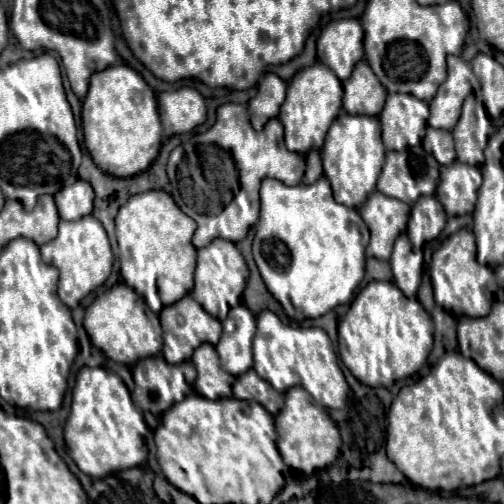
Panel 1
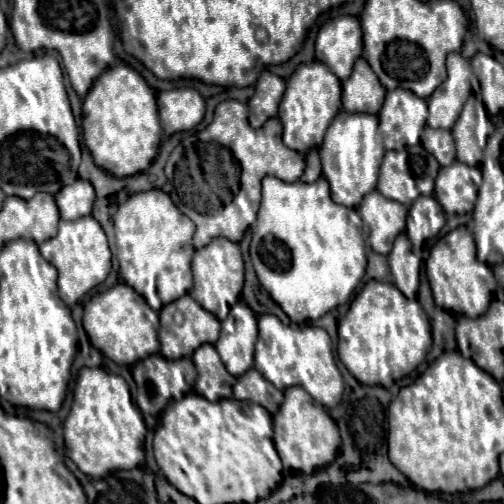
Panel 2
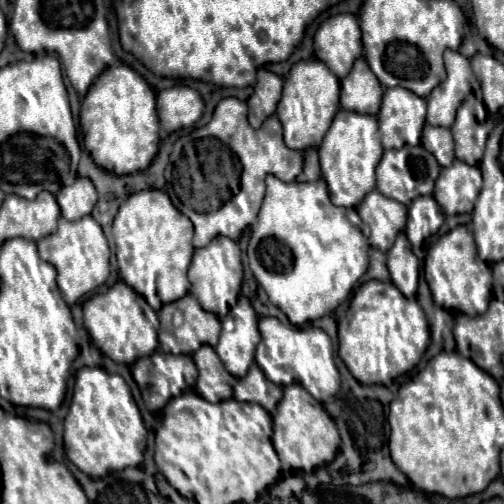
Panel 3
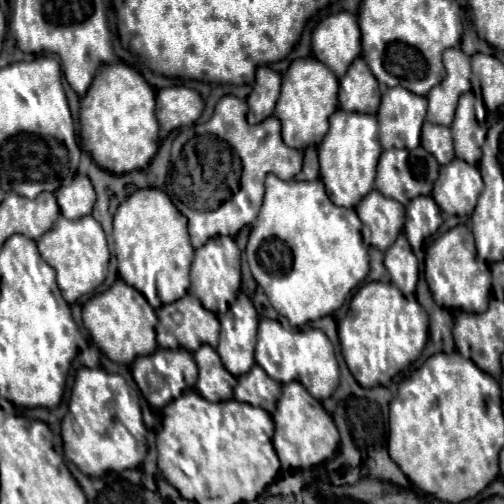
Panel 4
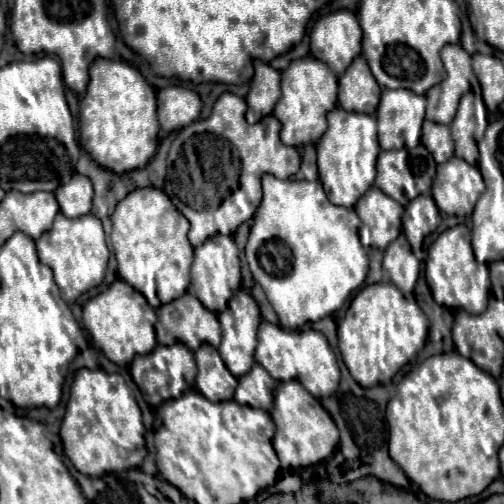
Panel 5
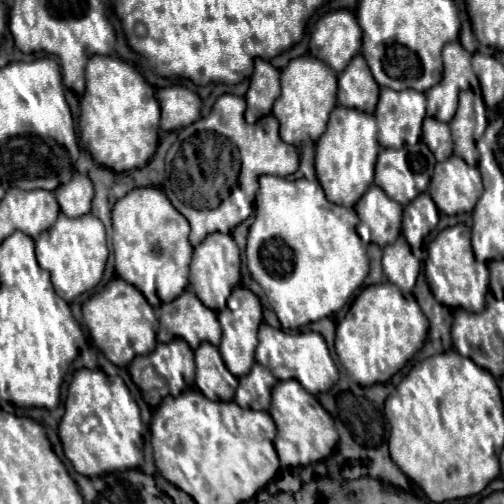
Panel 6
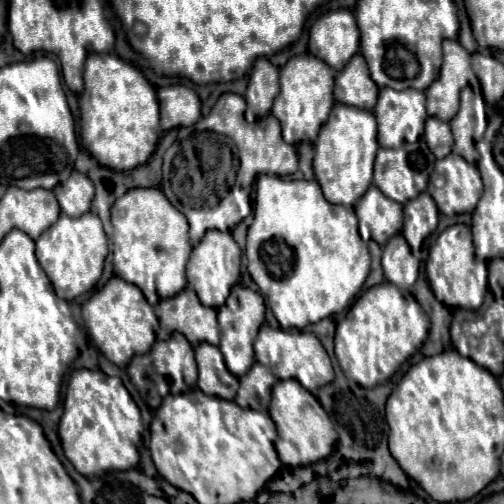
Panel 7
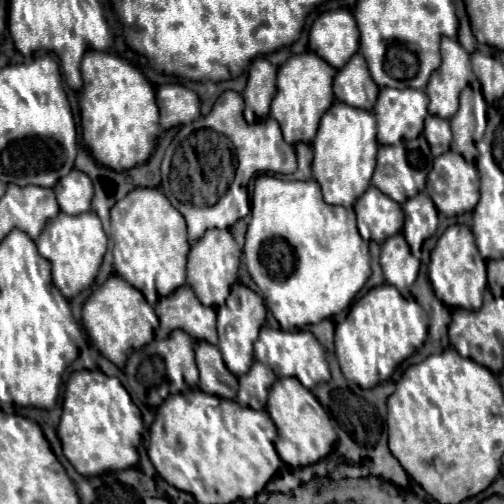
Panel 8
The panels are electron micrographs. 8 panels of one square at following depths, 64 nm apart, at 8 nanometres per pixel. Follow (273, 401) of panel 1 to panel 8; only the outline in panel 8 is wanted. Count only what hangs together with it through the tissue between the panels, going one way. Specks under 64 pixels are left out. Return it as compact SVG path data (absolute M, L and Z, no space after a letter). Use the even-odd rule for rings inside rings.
M254 362L252 368L238 378L237 401L242 404L241 406L264 410L268 400L268 390L274 384L274 380L276 380L276 374L268 366Z

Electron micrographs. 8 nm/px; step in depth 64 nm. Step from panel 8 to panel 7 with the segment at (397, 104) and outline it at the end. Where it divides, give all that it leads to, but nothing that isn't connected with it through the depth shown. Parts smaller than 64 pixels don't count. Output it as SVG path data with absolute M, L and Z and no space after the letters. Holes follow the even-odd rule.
M382 88L374 108L378 122L378 142L386 148L400 148L404 142L416 142L424 132L426 96L420 90L402 92Z

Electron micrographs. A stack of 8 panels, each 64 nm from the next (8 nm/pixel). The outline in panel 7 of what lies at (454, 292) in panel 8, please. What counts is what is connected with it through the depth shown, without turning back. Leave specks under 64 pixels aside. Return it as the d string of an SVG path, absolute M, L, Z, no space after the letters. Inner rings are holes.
M454 224L436 238L426 262L426 276L434 296L442 304L466 310L478 310L482 306L488 290L488 266L485 261L476 258L472 234L466 224Z

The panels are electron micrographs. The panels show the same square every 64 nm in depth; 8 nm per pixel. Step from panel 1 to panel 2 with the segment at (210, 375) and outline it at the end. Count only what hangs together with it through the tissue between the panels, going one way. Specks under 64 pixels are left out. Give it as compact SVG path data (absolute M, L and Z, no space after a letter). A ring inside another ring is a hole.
M202 344L194 352L192 362L198 370L198 380L194 384L196 394L212 402L222 398L232 398L232 384L236 382L236 378L228 374L228 370L220 362L220 356L212 344Z

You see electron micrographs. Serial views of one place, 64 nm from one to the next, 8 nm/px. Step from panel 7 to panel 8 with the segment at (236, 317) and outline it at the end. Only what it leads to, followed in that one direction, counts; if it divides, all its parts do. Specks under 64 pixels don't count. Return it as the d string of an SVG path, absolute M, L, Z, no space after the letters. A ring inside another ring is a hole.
M234 284L223 306L217 310L217 332L219 337L218 348L228 364L228 370L234 376L242 376L252 366L252 344L258 338L258 332L264 324L266 308L262 298L242 284Z

